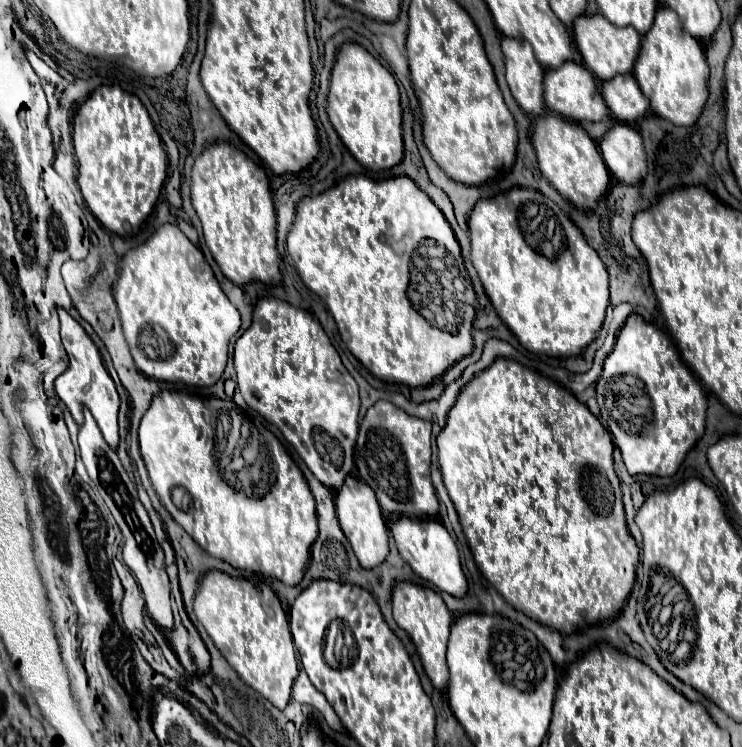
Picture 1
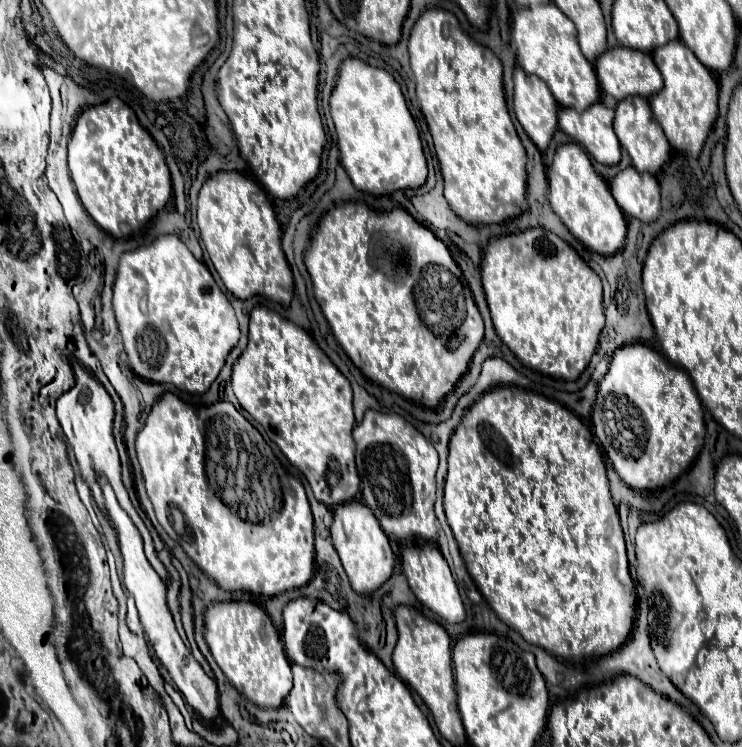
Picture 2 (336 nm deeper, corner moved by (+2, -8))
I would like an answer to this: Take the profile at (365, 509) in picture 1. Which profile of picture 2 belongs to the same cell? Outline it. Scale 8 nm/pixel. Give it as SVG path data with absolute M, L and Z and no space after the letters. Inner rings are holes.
M344 502L334 512L332 524L332 542L336 552L340 554L342 566L350 578L350 584L360 594L370 594L380 588L392 574L394 568L394 552L386 534L382 532L374 512L362 502Z

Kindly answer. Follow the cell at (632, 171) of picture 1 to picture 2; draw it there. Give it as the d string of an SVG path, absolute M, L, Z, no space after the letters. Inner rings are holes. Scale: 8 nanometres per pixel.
M628 166L610 180L610 192L624 214L652 222L660 214L660 188L650 172L636 172Z

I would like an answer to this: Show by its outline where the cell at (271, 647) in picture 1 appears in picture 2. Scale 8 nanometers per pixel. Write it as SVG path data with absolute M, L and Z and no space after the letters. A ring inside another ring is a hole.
M216 602L204 612L204 618L208 648L234 688L260 708L282 706L292 690L292 672L290 660L286 658L280 636L268 614L254 602Z

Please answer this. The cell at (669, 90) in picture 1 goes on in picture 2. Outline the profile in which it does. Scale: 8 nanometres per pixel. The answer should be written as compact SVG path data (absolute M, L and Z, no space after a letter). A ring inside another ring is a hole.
M672 40L656 48L652 58L664 78L664 88L656 96L650 96L654 120L662 126L672 148L690 156L698 156L718 114L716 78L704 64L700 64L700 60L682 40Z

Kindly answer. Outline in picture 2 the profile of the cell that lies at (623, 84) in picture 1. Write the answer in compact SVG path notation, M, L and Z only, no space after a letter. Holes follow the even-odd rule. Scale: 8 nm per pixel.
M628 96L616 106L616 118L614 118L614 132L620 140L620 144L626 148L626 152L632 158L632 164L638 172L652 172L658 174L660 168L666 164L670 156L670 144L662 132L662 128L652 120L652 110L648 108L646 98L642 96Z

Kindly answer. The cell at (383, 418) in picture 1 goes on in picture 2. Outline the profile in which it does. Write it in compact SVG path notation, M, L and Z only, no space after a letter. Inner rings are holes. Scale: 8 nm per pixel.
M368 410L364 420L354 428L356 442L356 468L362 478L362 498L364 504L372 508L382 530L394 538L424 538L436 540L438 536L438 520L434 514L436 500L436 472L438 472L438 452L410 422L406 422L400 414L382 414L376 410Z

